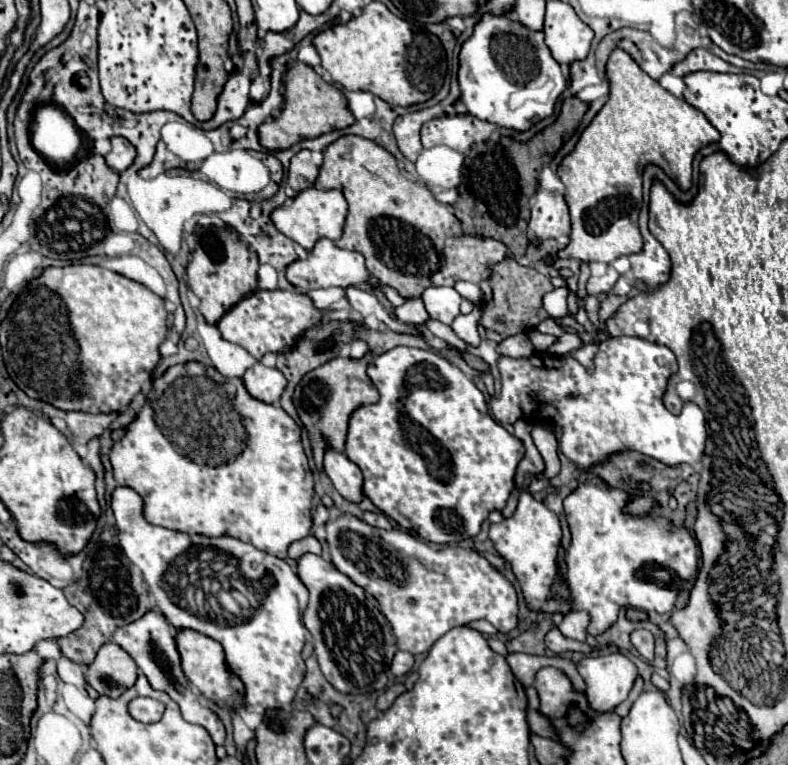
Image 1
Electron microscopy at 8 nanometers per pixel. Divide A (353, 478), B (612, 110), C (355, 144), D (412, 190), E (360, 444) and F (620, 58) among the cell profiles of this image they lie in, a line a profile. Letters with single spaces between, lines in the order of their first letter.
A
B F
C D
E

